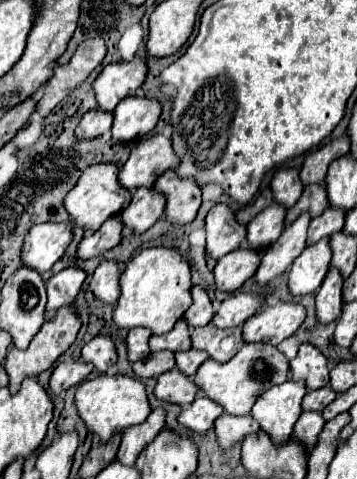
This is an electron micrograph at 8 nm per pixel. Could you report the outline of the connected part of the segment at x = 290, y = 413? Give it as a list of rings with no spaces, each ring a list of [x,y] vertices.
[[[286,380],[284,384],[272,386],[272,390],[264,392],[252,406],[254,420],[270,436],[270,440],[276,442],[276,446],[282,446],[290,440],[292,426],[302,414],[300,402],[304,394],[304,382]]]

